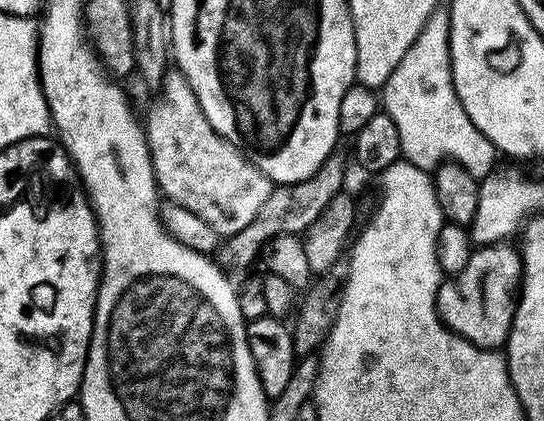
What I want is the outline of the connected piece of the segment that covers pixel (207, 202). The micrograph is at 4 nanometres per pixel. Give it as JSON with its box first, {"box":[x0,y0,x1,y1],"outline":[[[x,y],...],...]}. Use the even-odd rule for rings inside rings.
{"box":[147,68,274,235],"outline":[[[170,68],[156,93],[157,98],[149,109],[147,140],[160,196],[166,202],[180,203],[187,207],[187,211],[199,215],[199,219],[206,223],[211,223],[217,233],[228,235],[243,231],[243,227],[247,227],[255,219],[255,215],[259,215],[259,207],[267,203],[267,195],[271,195],[274,182],[263,175],[259,167],[250,163],[230,141],[217,134],[211,123],[207,123],[207,115],[203,115],[203,107],[199,107],[199,99],[195,99],[195,91],[191,91],[191,83],[187,83],[180,69]]]}

